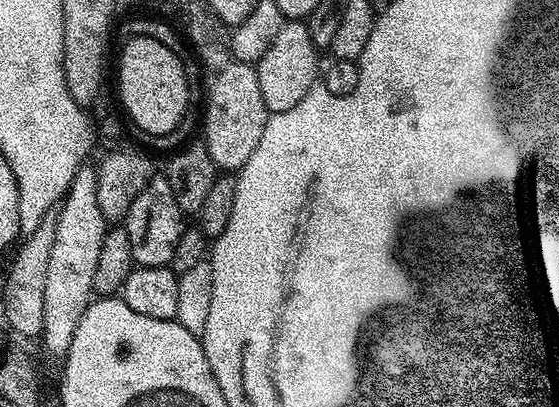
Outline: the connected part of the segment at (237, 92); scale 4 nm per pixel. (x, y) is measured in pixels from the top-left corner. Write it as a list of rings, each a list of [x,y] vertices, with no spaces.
[[[227,63],[215,72],[212,88],[208,91],[208,108],[204,111],[204,136],[202,142],[224,173],[236,173],[246,165],[250,153],[258,145],[268,124],[269,111],[262,101],[262,89],[258,89],[258,77],[251,63]]]

